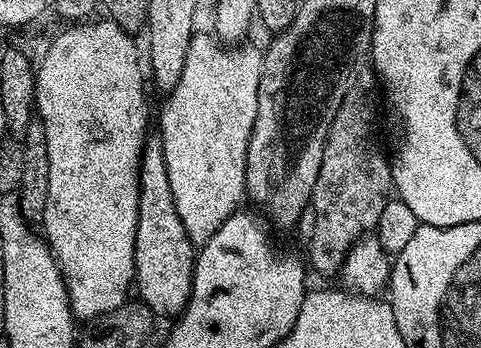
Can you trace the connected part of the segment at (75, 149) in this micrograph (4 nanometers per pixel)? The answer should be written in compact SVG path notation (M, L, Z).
M103 18L97 24L92 24L93 22L78 22L73 26L68 26L68 28L59 33L56 39L44 49L42 53L42 59L44 61L39 61L38 71L36 73L36 107L38 109L39 117L40 115L44 118L44 129L42 129L42 135L46 140L46 151L49 155L50 162L50 178L49 178L49 194L46 196L45 200L45 210L42 219L43 233L46 235L46 239L52 249L56 254L56 261L60 263L60 271L64 273L64 284L68 288L68 300L74 306L80 306L80 304L88 304L88 312L92 315L92 318L99 318L105 316L107 312L113 312L115 308L122 307L125 302L129 299L128 287L131 289L133 287L134 281L136 279L136 227L140 221L140 157L143 156L146 147L146 141L144 141L144 135L148 132L148 96L144 93L144 76L146 80L146 72L140 69L140 52L136 49L136 44L132 41L133 37L129 33L125 32L123 28L120 28L111 18Z

